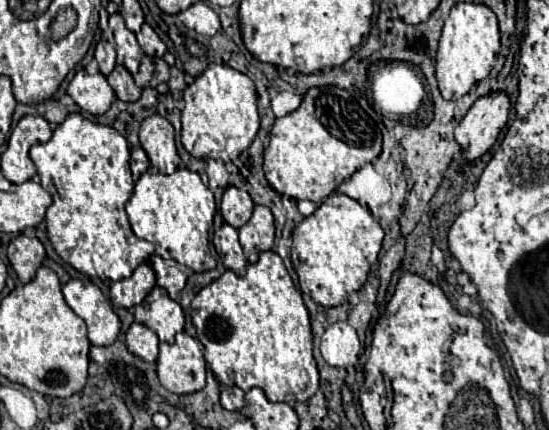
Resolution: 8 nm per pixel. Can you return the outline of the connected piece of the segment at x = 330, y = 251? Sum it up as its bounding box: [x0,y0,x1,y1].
[291,192,383,308]

